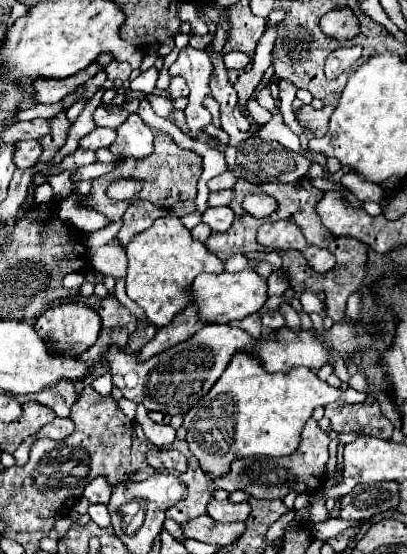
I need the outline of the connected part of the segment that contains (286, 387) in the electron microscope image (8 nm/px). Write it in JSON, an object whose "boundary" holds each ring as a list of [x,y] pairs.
{"boundary":[[[237,351],[211,391],[185,415],[187,443],[203,471],[207,471],[209,477],[219,477],[229,471],[235,457],[289,455],[297,449],[301,429],[313,409],[337,399],[345,403],[363,403],[367,393],[335,389],[307,367],[293,367],[287,373],[267,373],[259,357],[249,351]]]}

